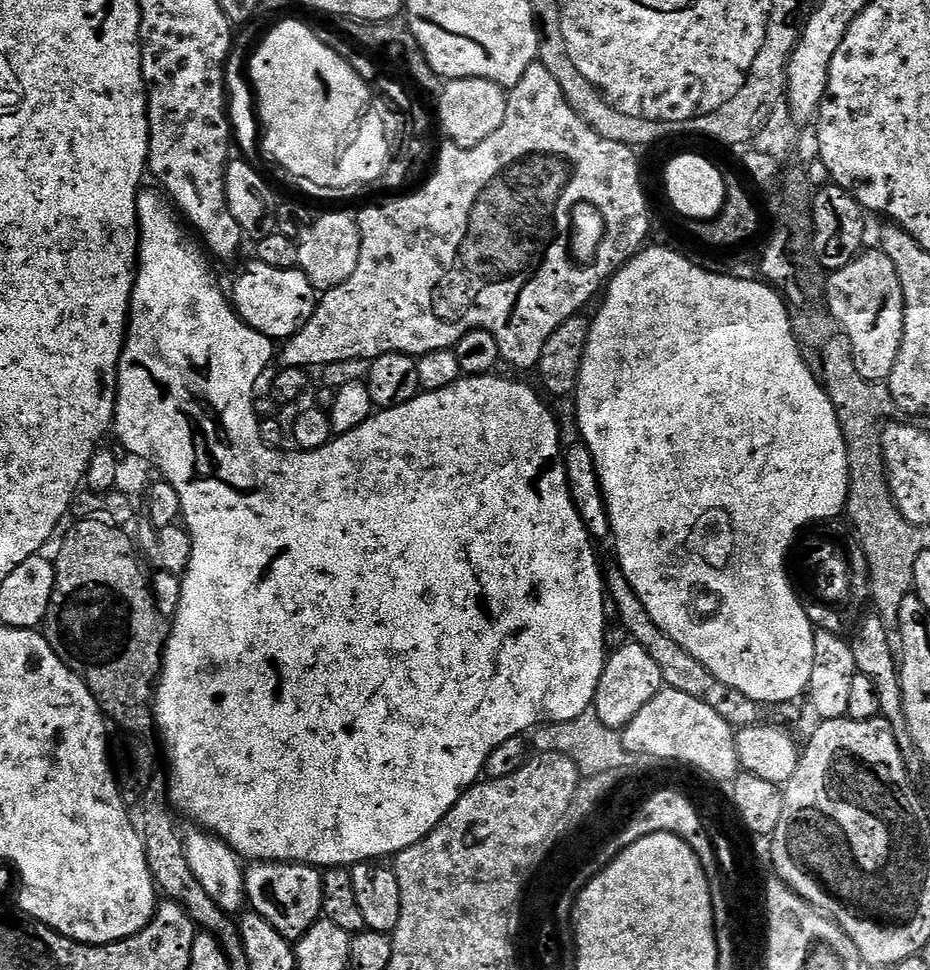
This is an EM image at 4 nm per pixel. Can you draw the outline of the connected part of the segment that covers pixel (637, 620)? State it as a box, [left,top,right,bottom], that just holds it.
[605,566,762,728]

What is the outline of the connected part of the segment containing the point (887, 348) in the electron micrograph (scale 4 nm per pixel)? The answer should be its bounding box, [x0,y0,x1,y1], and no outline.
[826,248,904,381]

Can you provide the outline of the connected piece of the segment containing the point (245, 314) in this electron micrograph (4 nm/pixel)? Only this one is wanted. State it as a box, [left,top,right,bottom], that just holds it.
[230,258,318,342]

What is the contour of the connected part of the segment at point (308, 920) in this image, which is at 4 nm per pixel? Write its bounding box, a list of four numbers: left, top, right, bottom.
[244,860,324,942]

